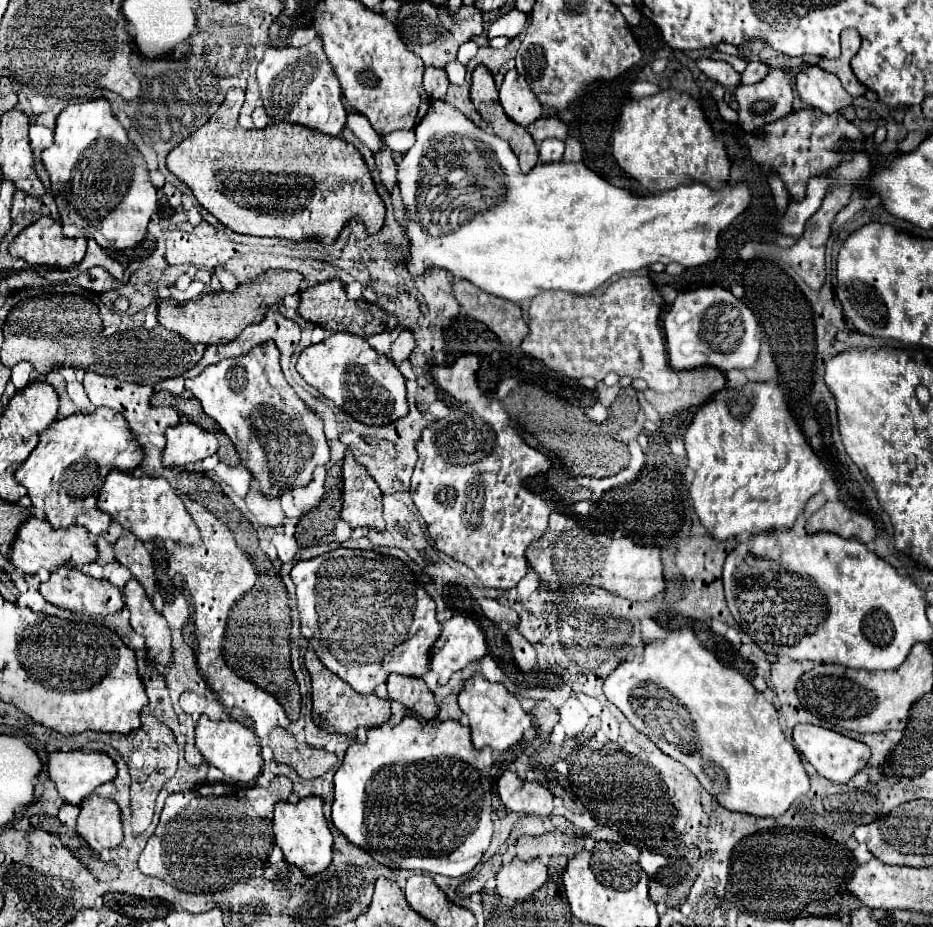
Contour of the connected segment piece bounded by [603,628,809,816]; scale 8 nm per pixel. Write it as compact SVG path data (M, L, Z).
M691 628L671 630L665 640L647 642L643 654L621 662L605 678L603 694L639 732L651 738L665 754L683 762L699 778L703 788L729 810L755 816L781 816L797 796L809 790L809 776L797 750L787 740L773 704L739 670L725 666L709 652Z

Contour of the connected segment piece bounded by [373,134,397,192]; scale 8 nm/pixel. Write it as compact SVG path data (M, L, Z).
M379 134L379 138L381 138L381 150L379 152L375 152L373 156L375 156L375 164L377 164L377 168L379 168L379 172L381 172L381 180L383 180L383 184L385 184L385 188L387 188L387 192L393 192L393 186L395 186L395 174L397 174L397 168L395 168L395 162L393 162L393 152L389 150L389 146L383 142L383 136Z

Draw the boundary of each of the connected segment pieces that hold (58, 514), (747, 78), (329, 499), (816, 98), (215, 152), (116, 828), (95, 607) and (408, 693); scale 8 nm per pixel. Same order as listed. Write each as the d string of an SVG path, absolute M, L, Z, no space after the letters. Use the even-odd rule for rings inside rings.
M97 408L93 414L75 414L57 420L39 434L39 444L15 472L19 484L27 488L31 504L41 510L53 528L83 526L89 534L99 536L111 522L109 514L97 508L97 496L109 470L129 472L143 458L143 448L129 434L125 418L109 408Z
M747 62L745 72L741 74L741 84L755 84L767 74L769 66L765 62Z
M333 468L329 470L327 482L325 482L323 500L311 512L301 516L301 520L295 526L295 538L301 546L309 546L317 538L333 532L341 512L341 494L343 494L341 474L339 474L339 468Z
M805 66L797 78L795 88L799 92L799 98L813 108L819 108L821 112L833 114L841 108L851 104L851 96L843 90L839 78L821 66Z
M273 122L263 130L245 130L237 124L209 124L209 128L193 132L189 144L181 142L169 152L167 168L191 188L195 198L219 222L241 234L277 236L295 242L319 238L331 244L349 218L363 220L369 234L379 232L385 220L385 204L375 190L361 152L339 136L313 132L313 128L293 122Z
M89 796L77 818L77 832L87 840L93 852L117 848L123 842L121 808L103 796Z
M61 566L57 568L47 582L41 582L41 594L43 598L59 608L67 608L71 612L85 612L85 614L115 614L123 608L123 592L119 588L115 588L111 582L107 580L97 580L93 576L83 574L77 568L67 568Z
M391 674L387 680L387 690L389 690L389 700L405 704L425 720L437 718L439 706L423 678L411 678L411 676L407 678L401 674Z

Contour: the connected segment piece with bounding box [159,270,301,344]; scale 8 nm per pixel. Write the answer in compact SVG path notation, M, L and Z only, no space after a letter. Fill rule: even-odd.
M269 270L259 276L255 276L249 282L249 288L261 288L261 292L245 292L245 288L237 288L235 292L215 292L215 294L203 294L195 296L187 302L175 302L175 300L161 300L159 302L159 324L167 330L173 330L181 334L185 340L197 344L225 344L235 340L235 336L241 334L243 328L249 324L257 324L265 320L265 314L271 306L279 306L287 294L297 294L301 288L277 288L277 272Z

